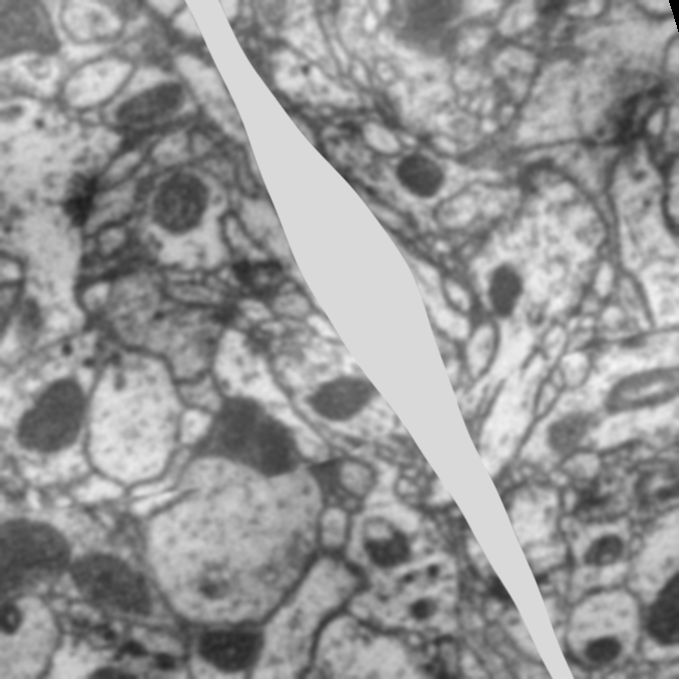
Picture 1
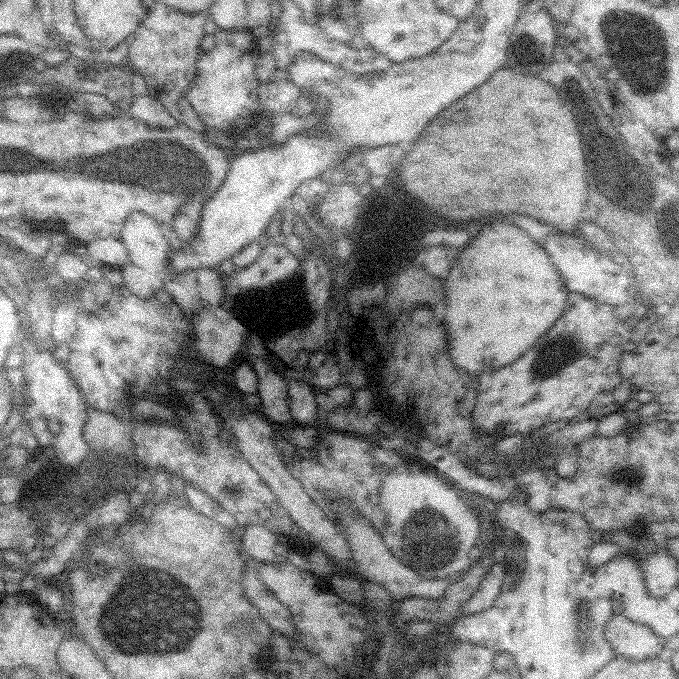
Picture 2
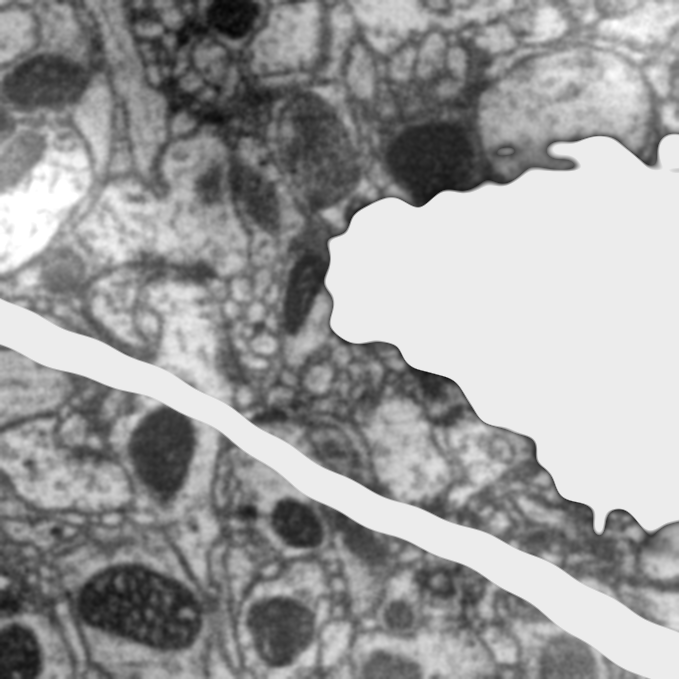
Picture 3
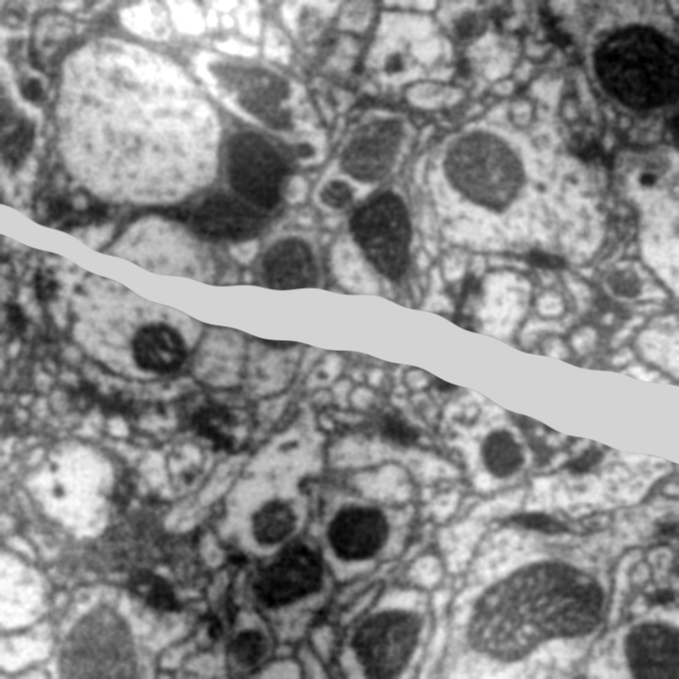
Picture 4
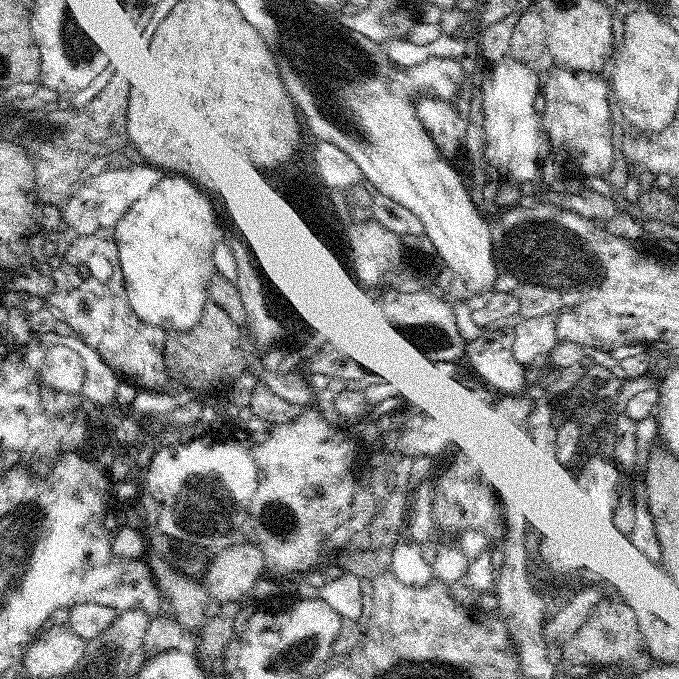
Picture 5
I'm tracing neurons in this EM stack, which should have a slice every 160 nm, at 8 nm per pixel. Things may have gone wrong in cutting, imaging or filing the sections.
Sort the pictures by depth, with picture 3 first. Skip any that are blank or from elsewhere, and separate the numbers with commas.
3, 4, 5, 2, 1

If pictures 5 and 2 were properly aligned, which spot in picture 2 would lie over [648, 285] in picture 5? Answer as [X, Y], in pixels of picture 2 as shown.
[66, 154]

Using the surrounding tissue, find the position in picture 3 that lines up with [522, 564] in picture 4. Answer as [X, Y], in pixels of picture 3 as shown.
[145, 561]

